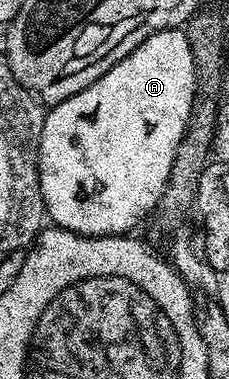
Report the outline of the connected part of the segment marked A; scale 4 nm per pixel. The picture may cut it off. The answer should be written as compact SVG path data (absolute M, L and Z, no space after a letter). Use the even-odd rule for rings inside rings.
M184 30L160 31L147 37L119 65L107 69L99 81L75 93L75 97L67 97L67 101L52 104L37 150L37 176L46 216L64 231L99 237L132 232L136 223L156 212L169 185L175 153L189 128L189 114L195 109L196 83Z

